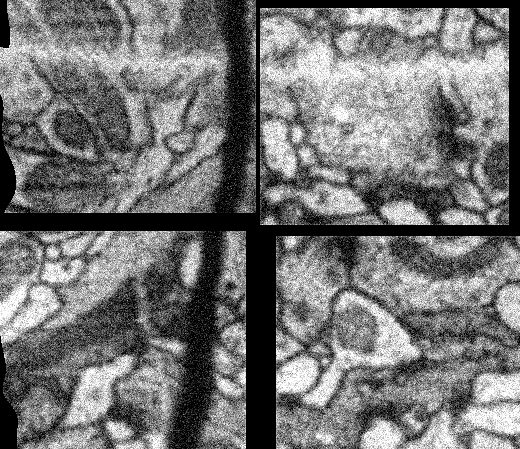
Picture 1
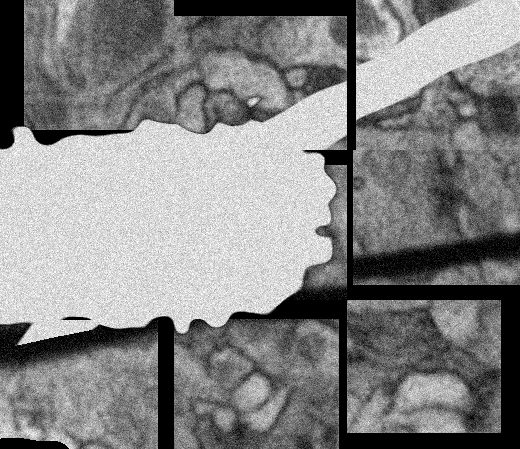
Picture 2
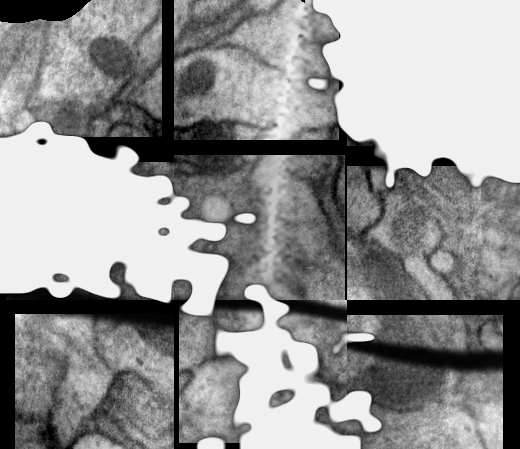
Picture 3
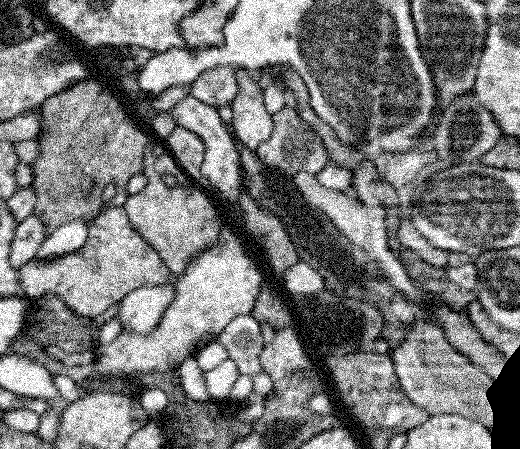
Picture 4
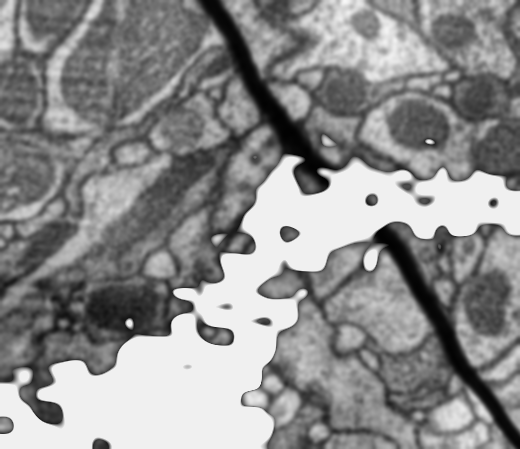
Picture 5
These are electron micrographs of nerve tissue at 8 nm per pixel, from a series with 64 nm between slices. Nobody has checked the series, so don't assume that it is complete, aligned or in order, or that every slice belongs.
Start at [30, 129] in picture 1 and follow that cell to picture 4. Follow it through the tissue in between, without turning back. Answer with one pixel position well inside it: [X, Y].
[508, 156]

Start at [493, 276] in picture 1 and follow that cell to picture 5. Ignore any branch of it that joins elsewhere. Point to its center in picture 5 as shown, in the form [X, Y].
[378, 299]

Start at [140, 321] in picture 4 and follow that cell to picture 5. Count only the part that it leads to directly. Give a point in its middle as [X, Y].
[349, 338]

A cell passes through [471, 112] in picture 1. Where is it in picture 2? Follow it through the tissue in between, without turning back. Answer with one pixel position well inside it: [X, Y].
[493, 214]

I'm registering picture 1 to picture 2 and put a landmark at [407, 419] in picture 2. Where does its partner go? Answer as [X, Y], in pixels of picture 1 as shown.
[479, 420]

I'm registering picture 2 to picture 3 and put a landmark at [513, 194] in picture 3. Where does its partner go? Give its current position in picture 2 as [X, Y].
[54, 79]

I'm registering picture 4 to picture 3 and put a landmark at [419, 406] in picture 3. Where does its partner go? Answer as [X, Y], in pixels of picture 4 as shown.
[340, 354]

